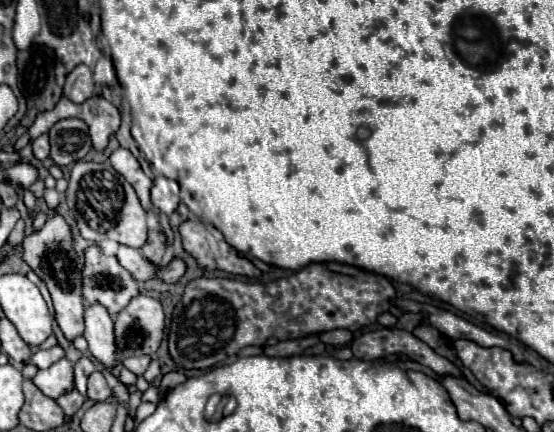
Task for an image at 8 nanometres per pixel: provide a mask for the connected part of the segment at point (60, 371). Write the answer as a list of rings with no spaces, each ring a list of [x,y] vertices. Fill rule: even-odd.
[[[62,358],[58,362],[54,362],[50,368],[38,370],[32,380],[40,388],[40,392],[44,392],[46,396],[56,400],[58,396],[62,396],[74,388],[74,366],[68,358]]]

